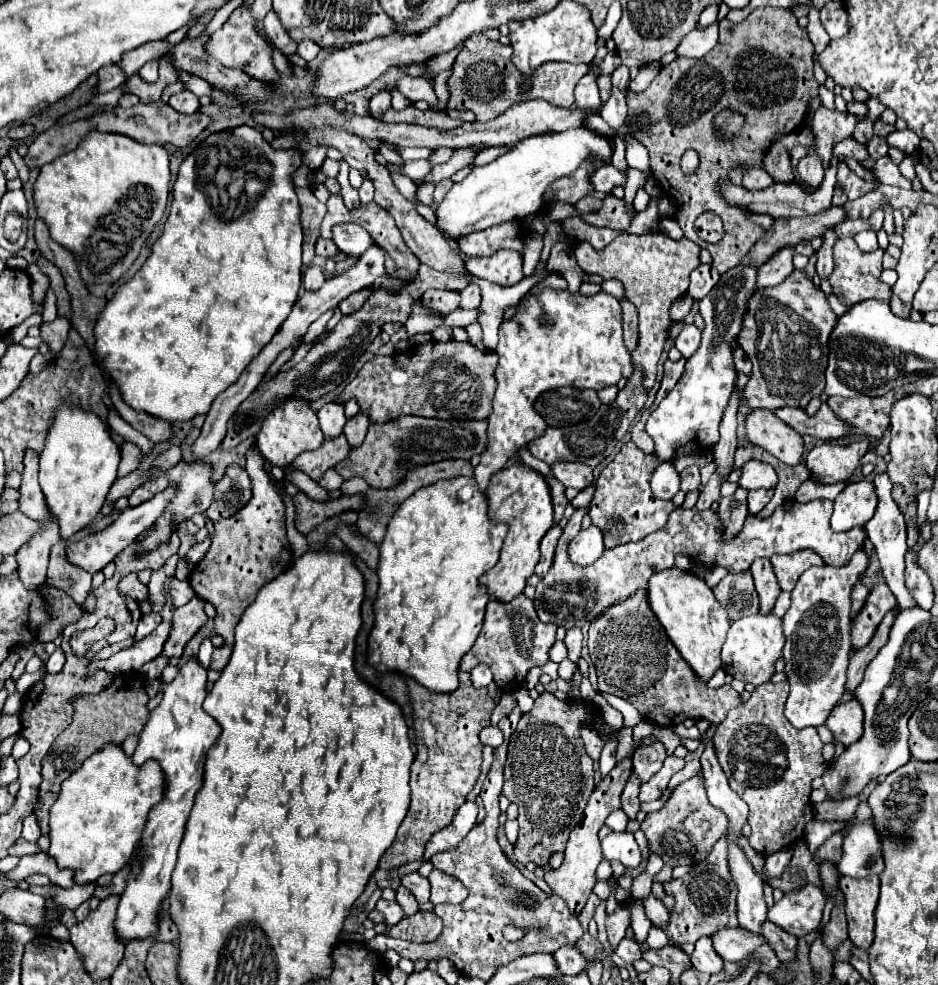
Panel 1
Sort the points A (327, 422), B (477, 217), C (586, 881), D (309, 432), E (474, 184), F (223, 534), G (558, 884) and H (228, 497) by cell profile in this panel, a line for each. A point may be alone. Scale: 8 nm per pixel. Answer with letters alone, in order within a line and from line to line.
A
B E
C G
D
F
H

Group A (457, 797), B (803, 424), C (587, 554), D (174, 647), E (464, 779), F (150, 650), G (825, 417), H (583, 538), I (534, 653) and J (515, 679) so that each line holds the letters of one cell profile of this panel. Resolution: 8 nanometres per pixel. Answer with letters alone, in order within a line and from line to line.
A E
B G
C H
D
F
I J

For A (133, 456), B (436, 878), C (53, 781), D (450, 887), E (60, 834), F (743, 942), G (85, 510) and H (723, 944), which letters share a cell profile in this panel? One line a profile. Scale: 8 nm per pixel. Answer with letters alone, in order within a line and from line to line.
A
B D
C
E
F H
G

